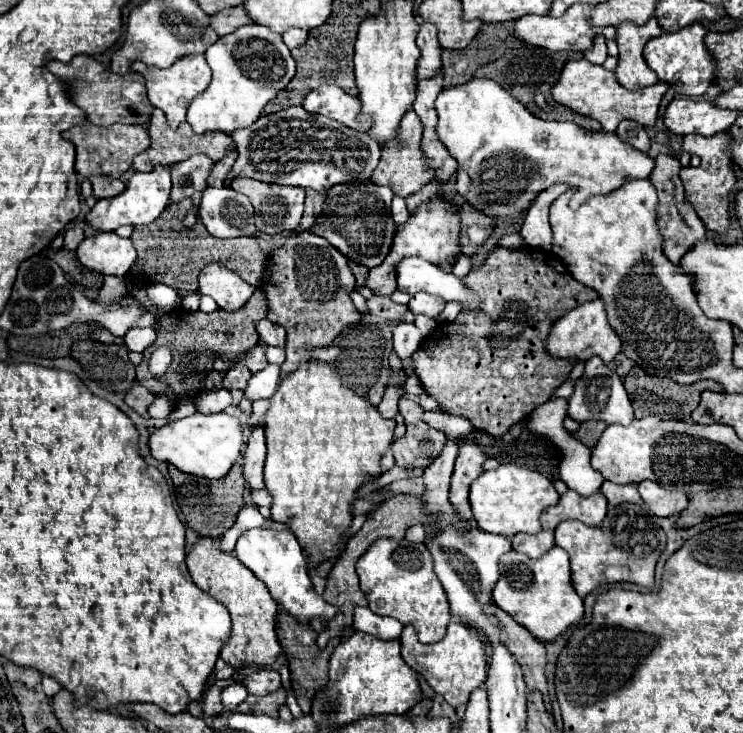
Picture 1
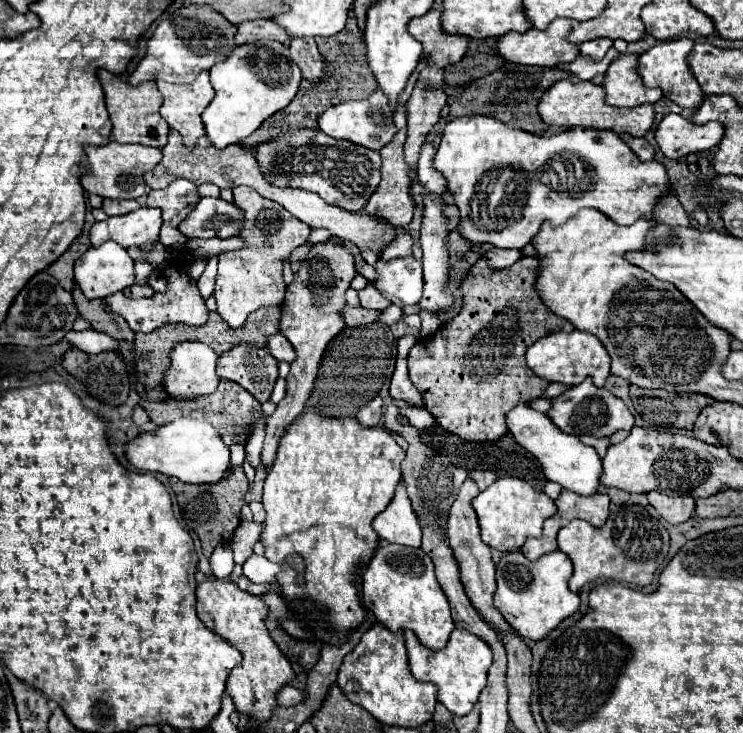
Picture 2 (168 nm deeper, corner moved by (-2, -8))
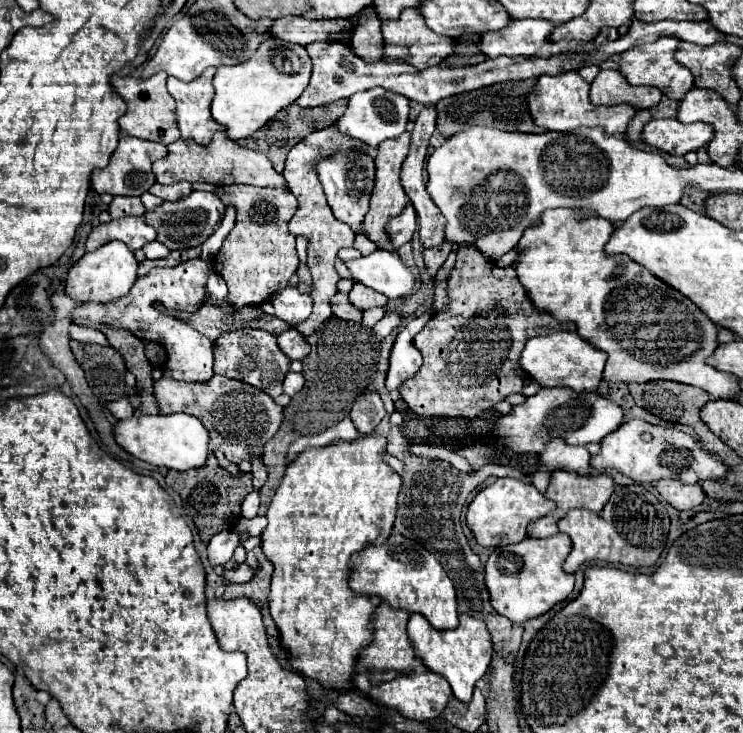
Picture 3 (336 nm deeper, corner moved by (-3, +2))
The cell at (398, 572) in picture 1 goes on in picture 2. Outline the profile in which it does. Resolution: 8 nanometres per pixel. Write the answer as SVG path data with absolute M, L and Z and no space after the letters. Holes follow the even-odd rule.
M400 544L380 546L362 572L362 590L364 608L388 630L412 630L418 640L432 650L446 646L450 632L454 630L454 622L448 600L434 576L434 564L420 548Z

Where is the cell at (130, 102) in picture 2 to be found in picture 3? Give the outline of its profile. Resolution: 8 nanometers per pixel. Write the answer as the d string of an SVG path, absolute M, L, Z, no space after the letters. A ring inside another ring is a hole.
M157 72L149 80L137 80L133 76L113 76L111 84L119 92L119 96L127 102L127 112L125 116L119 118L119 126L125 134L143 138L143 140L153 140L161 144L171 144L179 140L179 128L177 128L177 118L175 118L175 100L167 92L167 72Z

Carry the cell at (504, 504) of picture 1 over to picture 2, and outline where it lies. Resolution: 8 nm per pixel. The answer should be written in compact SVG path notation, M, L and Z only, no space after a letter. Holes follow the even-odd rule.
M510 476L498 478L492 486L488 486L484 492L480 492L472 500L472 506L478 514L482 540L488 546L502 550L502 552L520 550L520 546L530 536L540 538L544 520L556 514L556 504L552 498L548 498L544 492L534 490L526 480L510 478Z

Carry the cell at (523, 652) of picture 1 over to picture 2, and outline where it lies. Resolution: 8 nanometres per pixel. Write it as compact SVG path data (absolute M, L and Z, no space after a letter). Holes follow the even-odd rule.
M466 478L456 494L456 500L450 508L448 514L448 544L454 550L454 556L458 560L460 566L460 580L462 581L466 596L470 598L472 606L480 612L480 616L488 622L488 626L492 626L498 634L516 634L512 632L508 626L508 622L504 620L504 616L494 608L492 604L492 596L496 590L496 576L494 576L494 562L490 558L490 546L482 542L480 538L480 530L478 530L478 520L476 520L476 512L472 508L472 498L478 496L478 484L472 478Z

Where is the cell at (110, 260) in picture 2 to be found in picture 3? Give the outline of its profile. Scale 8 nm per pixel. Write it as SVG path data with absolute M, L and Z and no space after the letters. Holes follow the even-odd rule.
M109 242L95 252L85 254L77 264L69 268L69 276L65 280L65 294L77 300L79 304L85 302L97 302L97 304L109 304L115 302L123 296L129 294L133 282L135 282L135 272L137 272L139 262L135 260L133 252L123 244L123 242Z

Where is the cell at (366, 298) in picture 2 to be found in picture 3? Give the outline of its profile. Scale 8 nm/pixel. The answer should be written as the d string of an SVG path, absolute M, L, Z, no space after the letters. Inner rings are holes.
M361 284L353 286L353 290L349 292L349 300L361 312L365 312L369 308L375 308L375 306L385 306L387 304L387 296L381 296L379 292L373 292L371 288L361 286Z

